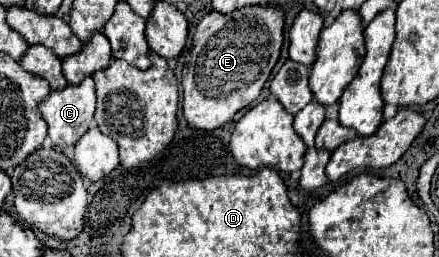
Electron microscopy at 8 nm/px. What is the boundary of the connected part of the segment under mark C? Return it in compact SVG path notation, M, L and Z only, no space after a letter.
M84 78L78 86L66 86L62 90L50 90L50 94L38 104L42 118L48 122L48 134L56 148L74 146L78 138L92 126L96 108L96 94L94 94L94 80Z

